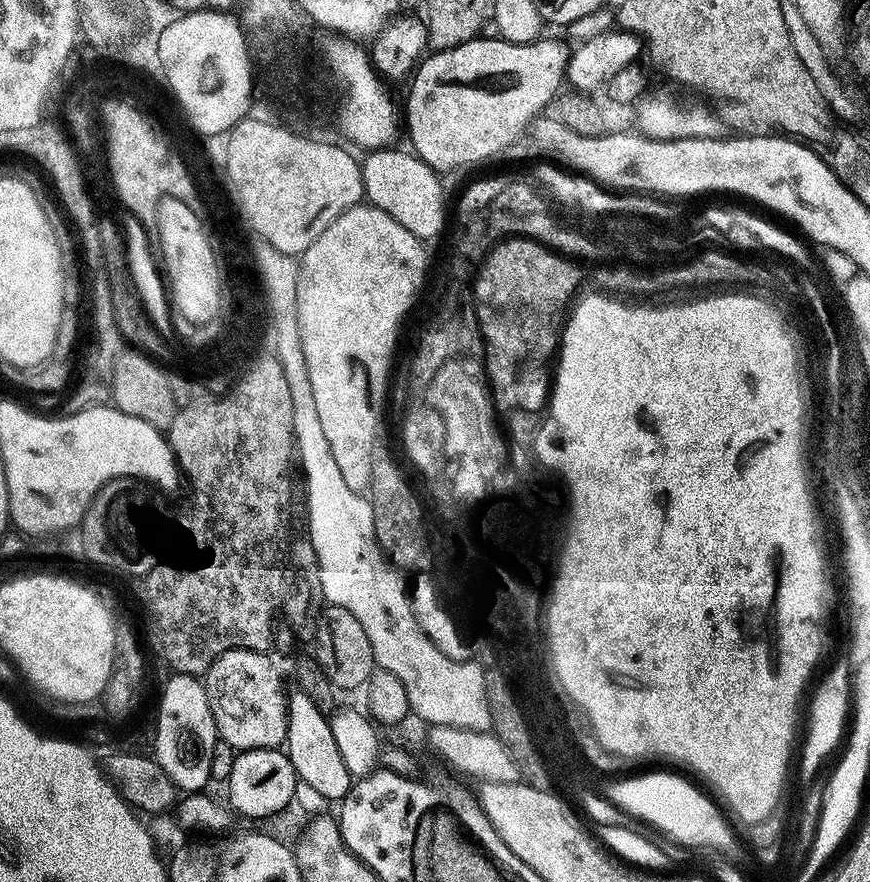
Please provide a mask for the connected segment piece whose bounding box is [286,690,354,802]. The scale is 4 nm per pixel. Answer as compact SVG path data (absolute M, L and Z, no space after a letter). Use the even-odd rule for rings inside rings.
M296 690L288 698L288 738L286 755L294 766L299 783L313 788L324 800L339 802L352 788L354 777L346 770L342 754L338 754L338 742L334 742L329 717L310 702L305 692Z

